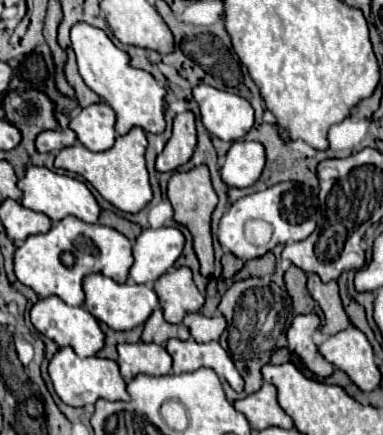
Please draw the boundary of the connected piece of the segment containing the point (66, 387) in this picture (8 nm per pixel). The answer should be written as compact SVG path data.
M63 347L55 353L55 357L49 363L49 377L53 381L55 393L61 397L63 403L71 407L85 407L89 403L95 403L97 399L129 401L127 383L119 373L119 365L111 359L101 359L101 357L81 359L79 355L75 355L71 347Z

